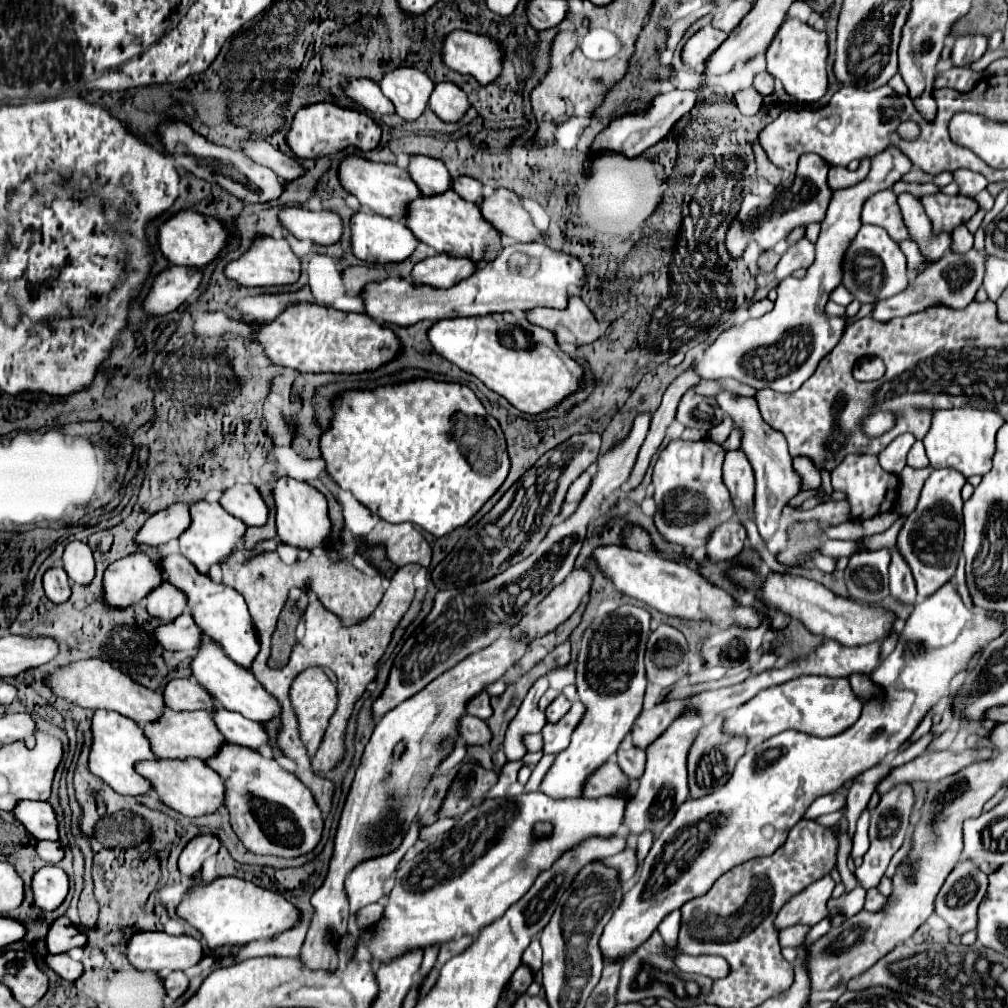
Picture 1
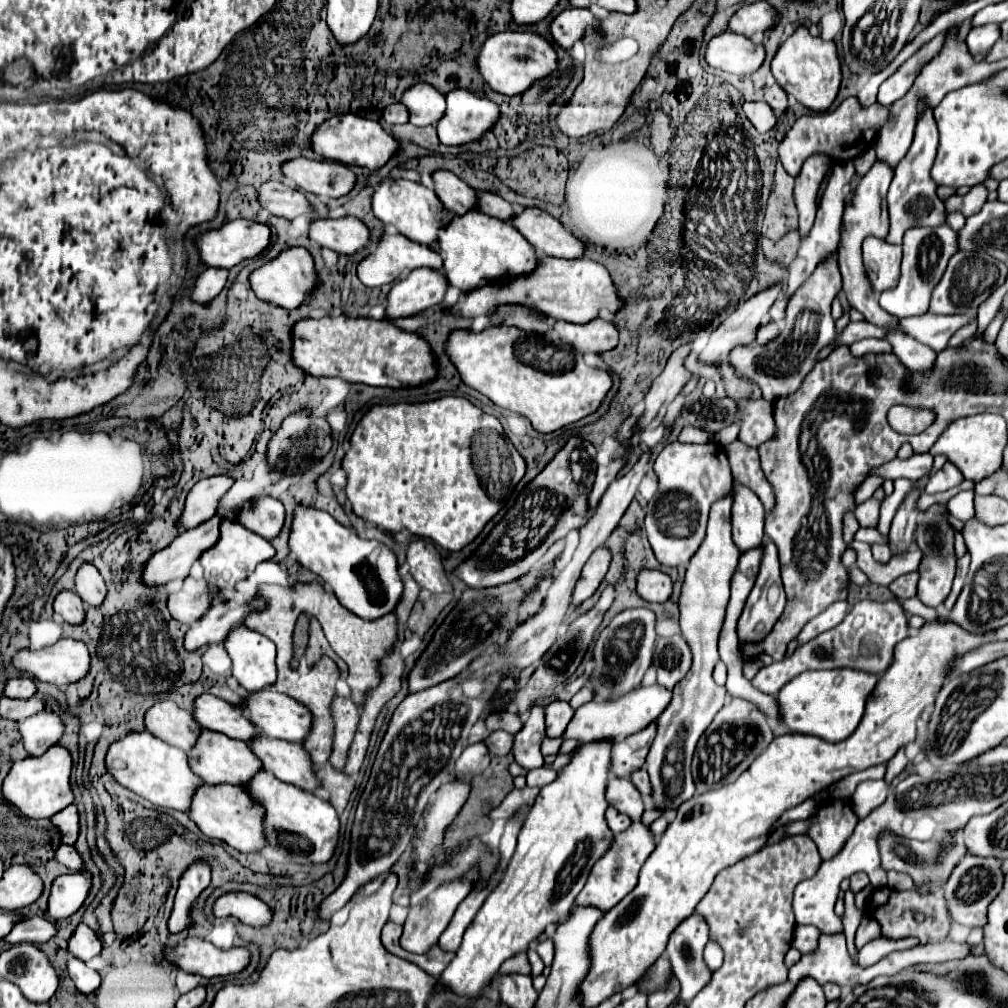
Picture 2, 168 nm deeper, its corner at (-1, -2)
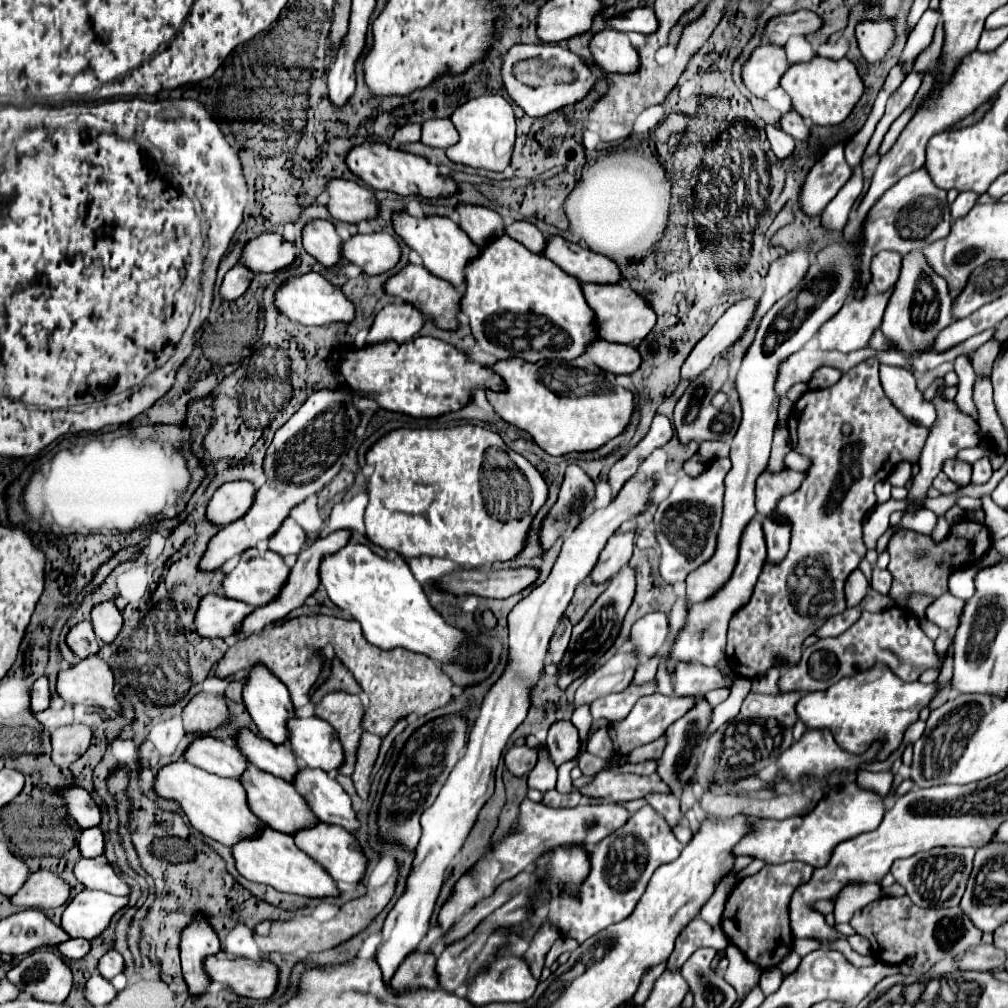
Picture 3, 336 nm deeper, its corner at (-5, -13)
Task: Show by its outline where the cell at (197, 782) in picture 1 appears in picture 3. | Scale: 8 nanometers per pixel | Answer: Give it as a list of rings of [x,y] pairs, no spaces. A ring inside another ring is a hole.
[[[273,828],[263,832],[259,840],[245,840],[243,844],[235,844],[231,850],[237,862],[239,874],[251,882],[259,882],[259,884],[275,888],[277,892],[297,894],[305,898],[327,898],[327,896],[341,894],[341,890],[337,888],[337,882],[329,876],[329,872],[319,862],[315,862],[303,850],[299,850],[291,836],[283,836],[281,832],[275,832]]]

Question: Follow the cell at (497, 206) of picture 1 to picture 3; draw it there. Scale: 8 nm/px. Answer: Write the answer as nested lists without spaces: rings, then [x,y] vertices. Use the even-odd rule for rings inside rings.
[[[561,236],[549,238],[545,256],[583,284],[617,284],[623,280],[619,266],[611,258],[571,244]]]

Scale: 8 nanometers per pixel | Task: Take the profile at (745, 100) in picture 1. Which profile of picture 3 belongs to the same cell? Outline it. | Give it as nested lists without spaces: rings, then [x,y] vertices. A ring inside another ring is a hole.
[[[765,126],[765,132],[769,136],[769,142],[771,142],[771,150],[775,152],[775,156],[779,160],[785,160],[793,154],[795,150],[795,140],[791,140],[791,136],[787,136],[783,130],[775,128],[775,126]]]

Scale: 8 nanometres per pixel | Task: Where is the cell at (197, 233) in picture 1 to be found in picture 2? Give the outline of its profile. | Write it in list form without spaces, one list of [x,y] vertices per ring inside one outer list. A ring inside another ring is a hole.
[[[235,219],[223,223],[219,229],[211,229],[201,233],[195,239],[195,247],[199,251],[199,259],[207,267],[219,267],[219,269],[231,269],[233,265],[241,263],[243,259],[259,255],[267,245],[269,245],[269,227],[255,223],[255,221],[245,221],[245,219]]]

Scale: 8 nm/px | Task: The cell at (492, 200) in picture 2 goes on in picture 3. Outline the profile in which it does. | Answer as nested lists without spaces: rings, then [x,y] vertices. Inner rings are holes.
[[[513,222],[511,226],[507,226],[507,236],[511,236],[513,240],[521,242],[527,250],[535,252],[535,254],[543,254],[545,246],[547,246],[547,238],[541,234],[541,230],[537,226],[533,226],[531,222]]]

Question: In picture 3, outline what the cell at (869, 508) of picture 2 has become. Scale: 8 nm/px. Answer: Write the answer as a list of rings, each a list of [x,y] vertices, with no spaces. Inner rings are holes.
[[[959,520],[949,528],[949,534],[937,542],[927,534],[917,534],[911,530],[903,530],[897,532],[891,540],[889,540],[889,554],[891,554],[891,562],[887,566],[887,570],[893,576],[893,586],[891,586],[891,596],[893,598],[901,598],[907,592],[925,592],[925,594],[933,594],[933,596],[941,596],[947,592],[947,580],[953,572],[961,570],[963,566],[975,564],[979,562],[987,550],[991,546],[991,532],[987,530],[987,526],[971,522],[971,520]]]

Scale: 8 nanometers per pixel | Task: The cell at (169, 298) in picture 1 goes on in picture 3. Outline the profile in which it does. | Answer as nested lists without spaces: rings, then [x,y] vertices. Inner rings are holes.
[[[235,264],[227,274],[225,274],[225,280],[221,284],[221,296],[225,300],[235,300],[239,298],[251,284],[253,280],[253,272],[243,266],[243,264]]]

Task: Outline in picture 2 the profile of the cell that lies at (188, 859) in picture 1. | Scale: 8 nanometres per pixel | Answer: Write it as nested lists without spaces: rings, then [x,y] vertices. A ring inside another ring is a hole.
[[[195,859],[181,875],[179,879],[179,889],[175,897],[175,907],[169,919],[169,931],[179,933],[185,931],[191,921],[189,921],[189,909],[193,901],[199,897],[199,893],[211,883],[211,865],[203,859]]]

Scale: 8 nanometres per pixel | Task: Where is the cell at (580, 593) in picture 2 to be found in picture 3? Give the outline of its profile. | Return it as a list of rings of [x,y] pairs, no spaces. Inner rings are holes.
[[[627,530],[623,534],[611,536],[611,540],[607,542],[607,546],[603,548],[603,552],[599,556],[597,566],[591,572],[593,582],[601,584],[607,578],[615,576],[615,572],[619,572],[619,568],[629,564],[633,546],[635,546],[635,530]]]

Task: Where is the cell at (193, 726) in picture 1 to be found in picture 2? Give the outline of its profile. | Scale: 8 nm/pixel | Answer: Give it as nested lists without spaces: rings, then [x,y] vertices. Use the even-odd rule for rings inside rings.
[[[201,729],[195,745],[185,751],[189,759],[189,767],[195,771],[197,777],[201,777],[207,783],[231,783],[231,785],[243,785],[247,779],[253,777],[261,769],[259,759],[251,753],[251,749],[245,745],[245,741],[231,739],[223,733],[211,731],[211,729]]]

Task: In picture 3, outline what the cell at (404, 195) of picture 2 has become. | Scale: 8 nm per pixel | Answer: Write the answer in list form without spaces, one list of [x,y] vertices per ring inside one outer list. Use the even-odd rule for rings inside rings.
[[[403,212],[403,214],[393,214],[393,226],[395,232],[405,240],[405,244],[423,258],[423,266],[431,274],[451,282],[457,288],[465,284],[465,264],[469,264],[479,256],[479,246],[473,244],[471,238],[453,220],[441,216],[417,218],[411,216],[409,212]]]

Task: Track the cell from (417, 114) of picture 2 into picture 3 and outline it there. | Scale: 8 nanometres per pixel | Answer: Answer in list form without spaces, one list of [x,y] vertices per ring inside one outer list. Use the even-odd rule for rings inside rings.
[[[449,118],[443,120],[427,120],[423,124],[423,136],[421,142],[431,148],[449,148],[459,142],[459,134]]]

